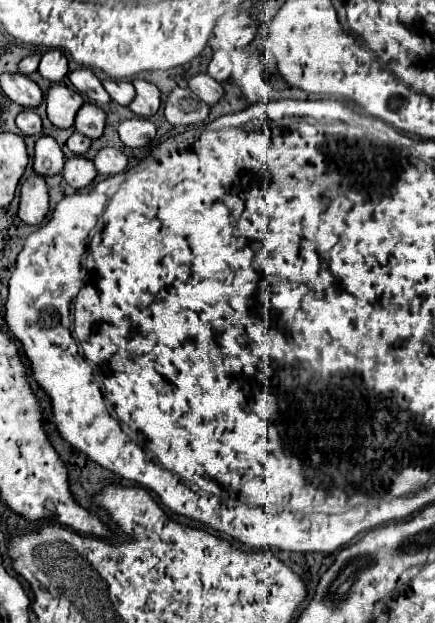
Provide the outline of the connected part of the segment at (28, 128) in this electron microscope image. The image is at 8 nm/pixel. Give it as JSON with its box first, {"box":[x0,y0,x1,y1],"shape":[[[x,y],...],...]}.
{"box":[17,110,41,136],"shape":[[[23,110],[17,116],[17,128],[21,130],[23,136],[37,136],[41,134],[41,118],[33,110]]]}

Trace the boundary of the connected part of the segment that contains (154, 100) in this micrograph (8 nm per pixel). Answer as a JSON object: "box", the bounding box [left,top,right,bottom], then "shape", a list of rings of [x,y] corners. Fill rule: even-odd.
{"box":[129,80,161,118],"shape":[[[133,80],[133,86],[137,90],[135,100],[129,104],[129,110],[135,112],[141,118],[151,118],[159,106],[161,106],[161,92],[155,84],[145,80]]]}

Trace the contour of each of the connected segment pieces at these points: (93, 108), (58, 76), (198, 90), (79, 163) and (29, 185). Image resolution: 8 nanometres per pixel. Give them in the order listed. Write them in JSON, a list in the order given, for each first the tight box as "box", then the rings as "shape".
[{"box":[75,104,105,140],"shape":[[[83,104],[75,118],[75,130],[91,140],[97,140],[105,128],[105,112],[97,104]]]},{"box":[39,50,69,82],"shape":[[[49,50],[43,54],[39,64],[39,74],[51,82],[63,82],[69,72],[69,60],[61,50]]]},{"box":[189,74,223,106],"shape":[[[197,74],[189,80],[189,88],[209,106],[217,104],[223,98],[223,86],[213,80],[209,74]]]},{"box":[63,156,97,190],"shape":[[[73,156],[71,160],[65,162],[65,170],[63,170],[63,178],[69,186],[77,188],[77,190],[83,190],[83,188],[89,188],[95,180],[97,172],[95,172],[95,166],[91,160],[83,158],[83,156]]]},{"box":[19,176,49,226],"shape":[[[31,176],[21,186],[19,218],[25,224],[39,226],[49,212],[49,190],[43,176]]]}]

